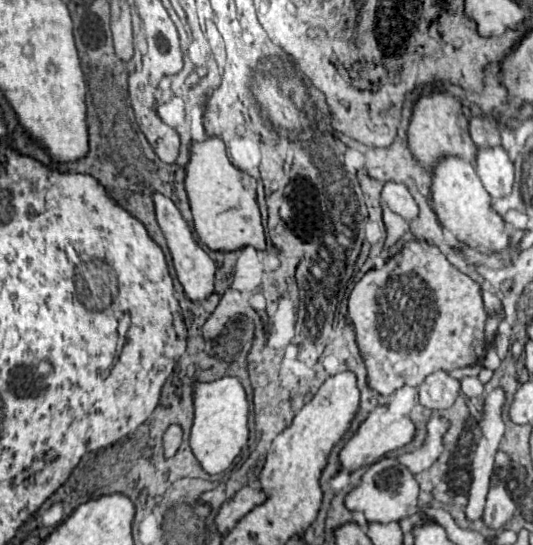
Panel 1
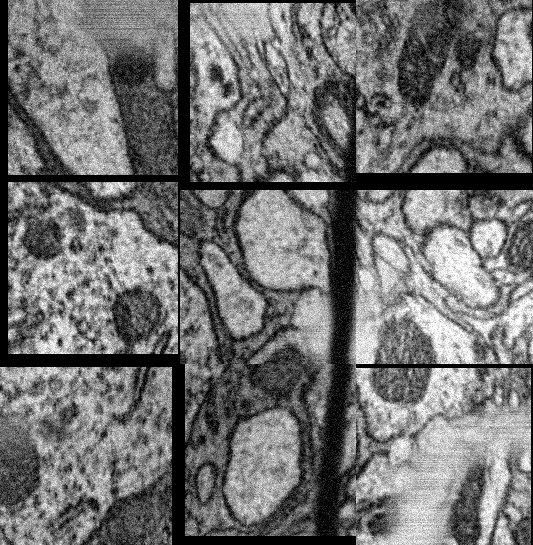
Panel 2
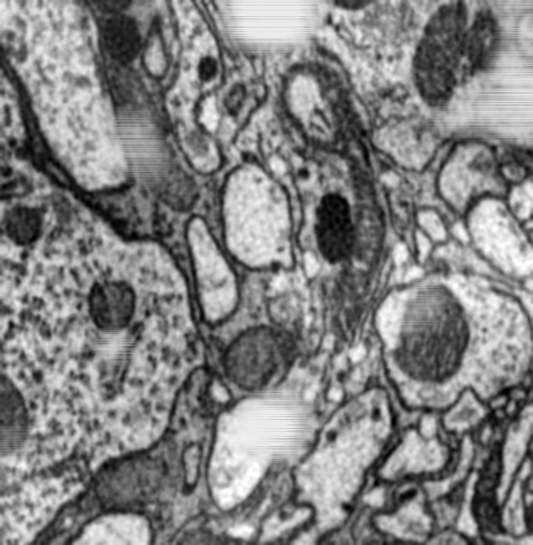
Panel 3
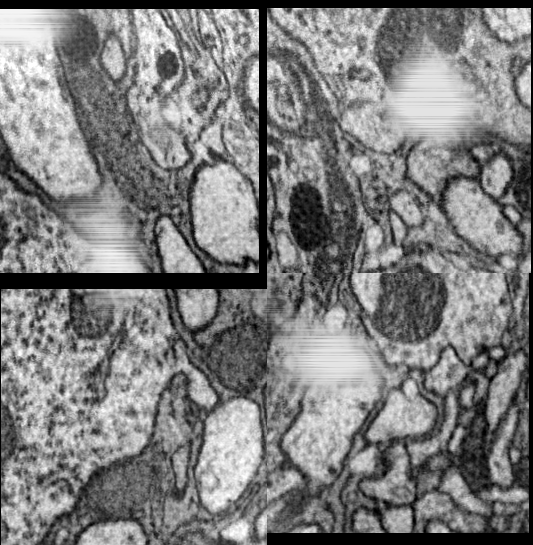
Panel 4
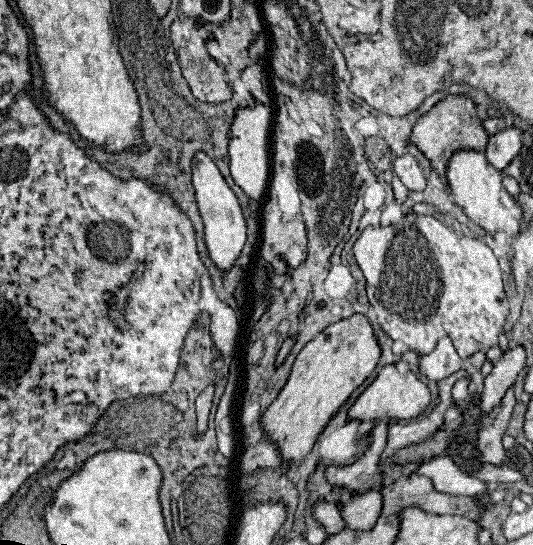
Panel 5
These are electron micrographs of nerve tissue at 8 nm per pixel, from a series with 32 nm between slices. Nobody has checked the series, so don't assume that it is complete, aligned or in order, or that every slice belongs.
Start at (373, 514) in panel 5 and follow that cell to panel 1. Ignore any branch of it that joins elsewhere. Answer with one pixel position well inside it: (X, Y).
(388, 537)

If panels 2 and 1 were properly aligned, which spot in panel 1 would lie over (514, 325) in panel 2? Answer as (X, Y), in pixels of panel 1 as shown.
(527, 274)

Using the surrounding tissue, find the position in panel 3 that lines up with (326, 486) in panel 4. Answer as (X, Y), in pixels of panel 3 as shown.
(340, 520)

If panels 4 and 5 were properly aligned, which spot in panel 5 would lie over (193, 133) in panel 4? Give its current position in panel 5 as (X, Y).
(231, 69)

